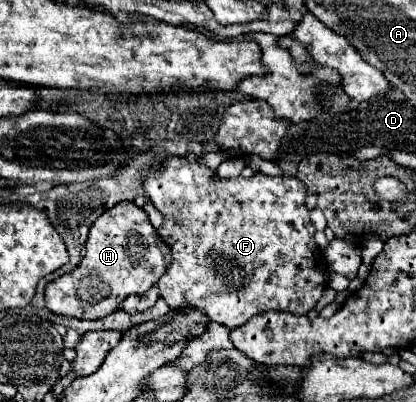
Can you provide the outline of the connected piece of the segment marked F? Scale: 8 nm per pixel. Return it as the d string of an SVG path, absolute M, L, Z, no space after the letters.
M167 156L163 160L155 158L151 162L151 166L139 170L139 176L141 176L141 186L145 190L145 196L155 204L157 210L161 210L165 214L165 224L163 224L163 228L159 228L159 236L171 248L173 260L171 260L171 266L167 268L165 276L161 276L161 280L159 280L159 296L169 304L169 308L175 310L179 306L193 306L197 310L203 310L211 320L221 322L225 326L233 326L233 328L245 324L253 314L261 314L261 312L267 312L267 310L275 310L275 312L287 310L291 314L303 316L311 308L315 308L315 304L319 302L323 290L327 286L327 262L325 262L319 246L313 240L315 228L309 220L309 210L305 206L305 186L299 178L289 176L289 174L275 176L275 178L265 176L265 174L253 174L251 178L237 176L237 178L231 178L231 180L223 180L213 170L209 170L205 166L199 166L195 160L179 158L179 156Z

